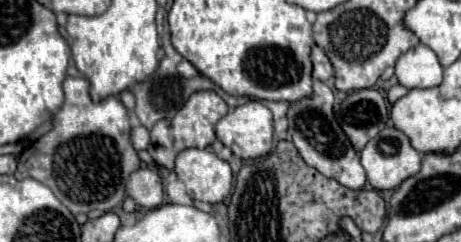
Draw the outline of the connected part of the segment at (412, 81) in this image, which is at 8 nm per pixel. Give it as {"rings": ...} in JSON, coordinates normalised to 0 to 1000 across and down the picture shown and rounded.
{"rings":[[[907,182],[863,240],[859,322],[881,364],[941,364],[959,339],[959,273],[928,190]]]}

